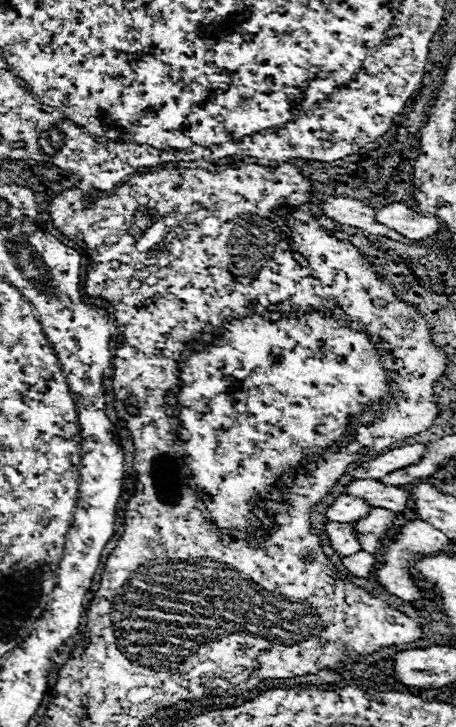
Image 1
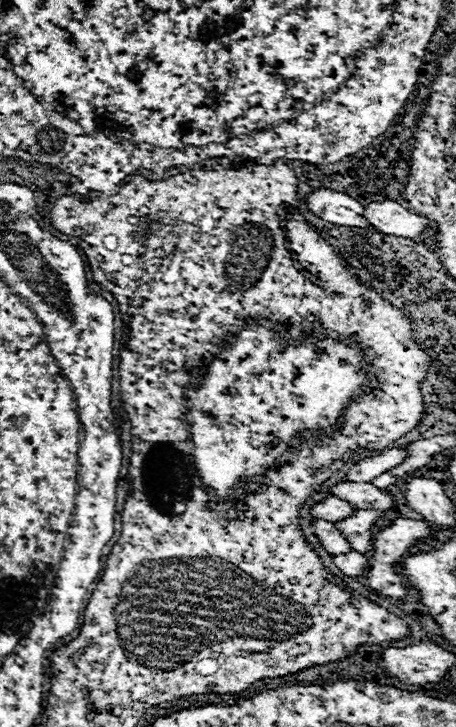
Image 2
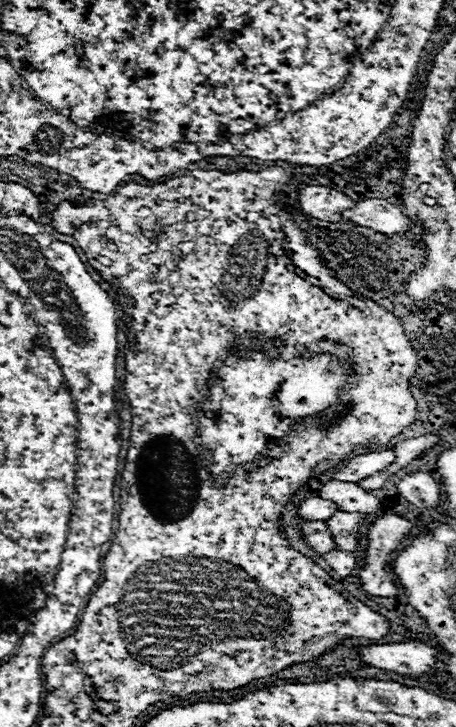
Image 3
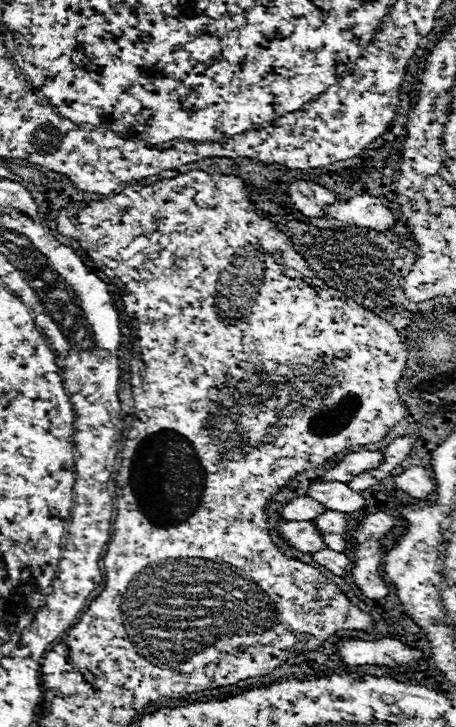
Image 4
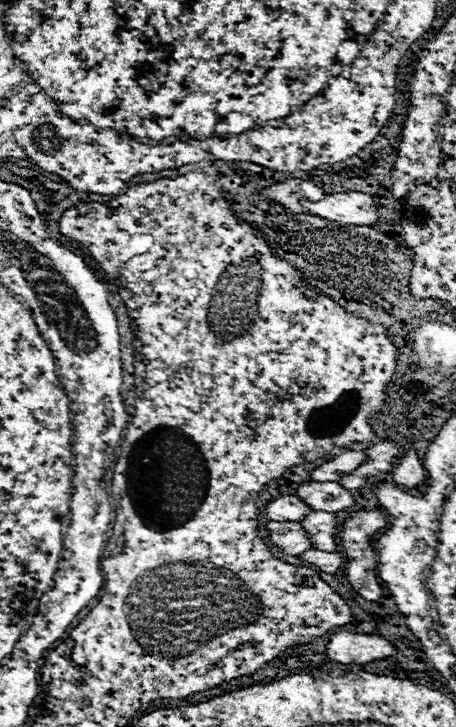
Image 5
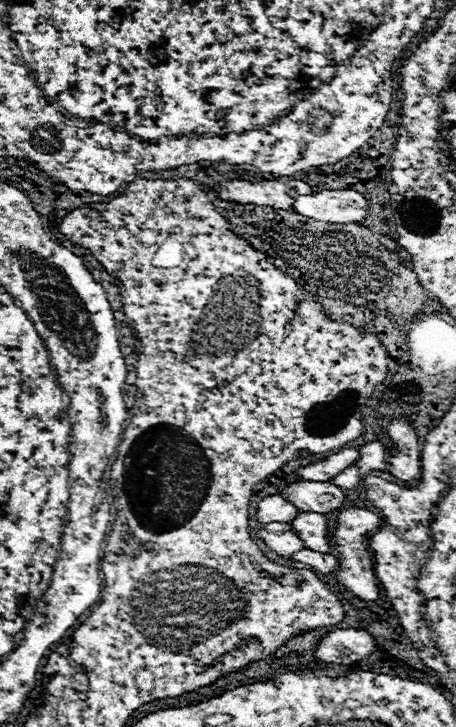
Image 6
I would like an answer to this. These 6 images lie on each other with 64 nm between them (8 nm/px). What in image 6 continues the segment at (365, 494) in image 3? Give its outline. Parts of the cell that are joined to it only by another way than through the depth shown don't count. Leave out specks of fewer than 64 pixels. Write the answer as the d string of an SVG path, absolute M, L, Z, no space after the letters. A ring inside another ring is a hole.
M292 482L282 492L298 512L334 512L344 504L344 494L330 482Z

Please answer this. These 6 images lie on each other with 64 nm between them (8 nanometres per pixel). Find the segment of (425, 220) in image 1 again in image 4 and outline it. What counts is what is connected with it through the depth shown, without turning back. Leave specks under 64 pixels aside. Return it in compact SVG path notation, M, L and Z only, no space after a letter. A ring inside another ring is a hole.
M358 194L348 200L334 202L326 206L328 218L348 222L360 228L374 228L378 232L386 232L392 228L398 220L392 210L388 210L380 198L370 194Z

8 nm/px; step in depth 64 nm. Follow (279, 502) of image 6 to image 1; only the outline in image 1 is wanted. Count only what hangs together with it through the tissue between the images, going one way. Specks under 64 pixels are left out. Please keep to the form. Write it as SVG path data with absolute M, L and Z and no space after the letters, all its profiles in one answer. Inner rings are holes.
M338 496L328 506L324 516L330 522L354 522L354 520L366 516L366 512L370 512L370 510L372 508L366 508L366 504L362 504L362 500L354 500L352 496Z

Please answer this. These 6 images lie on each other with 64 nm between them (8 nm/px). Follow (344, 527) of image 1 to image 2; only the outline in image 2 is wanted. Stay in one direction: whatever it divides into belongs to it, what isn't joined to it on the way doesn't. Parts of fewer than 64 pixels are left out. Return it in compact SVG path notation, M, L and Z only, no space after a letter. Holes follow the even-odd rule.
M314 520L310 524L312 534L318 538L318 542L322 544L322 548L328 554L344 554L350 550L350 544L346 544L346 538L334 528L334 522L326 522L326 520Z

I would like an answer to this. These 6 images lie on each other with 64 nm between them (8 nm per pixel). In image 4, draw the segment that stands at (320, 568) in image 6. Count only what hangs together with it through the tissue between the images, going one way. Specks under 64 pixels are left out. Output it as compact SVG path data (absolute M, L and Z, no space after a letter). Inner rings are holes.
M320 550L320 552L312 552L310 554L314 562L318 562L320 566L324 566L326 570L330 570L336 576L344 576L350 568L350 558L342 552L330 552L330 550Z

